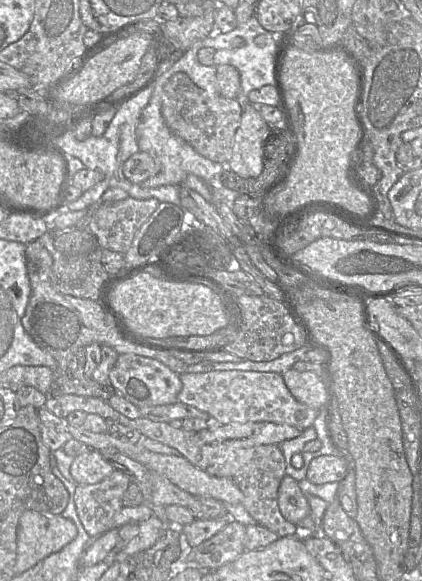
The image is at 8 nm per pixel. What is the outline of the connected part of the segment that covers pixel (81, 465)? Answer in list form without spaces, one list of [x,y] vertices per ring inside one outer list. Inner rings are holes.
[[[89,449],[73,459],[70,472],[77,485],[91,485],[109,477],[115,470],[99,451]]]

